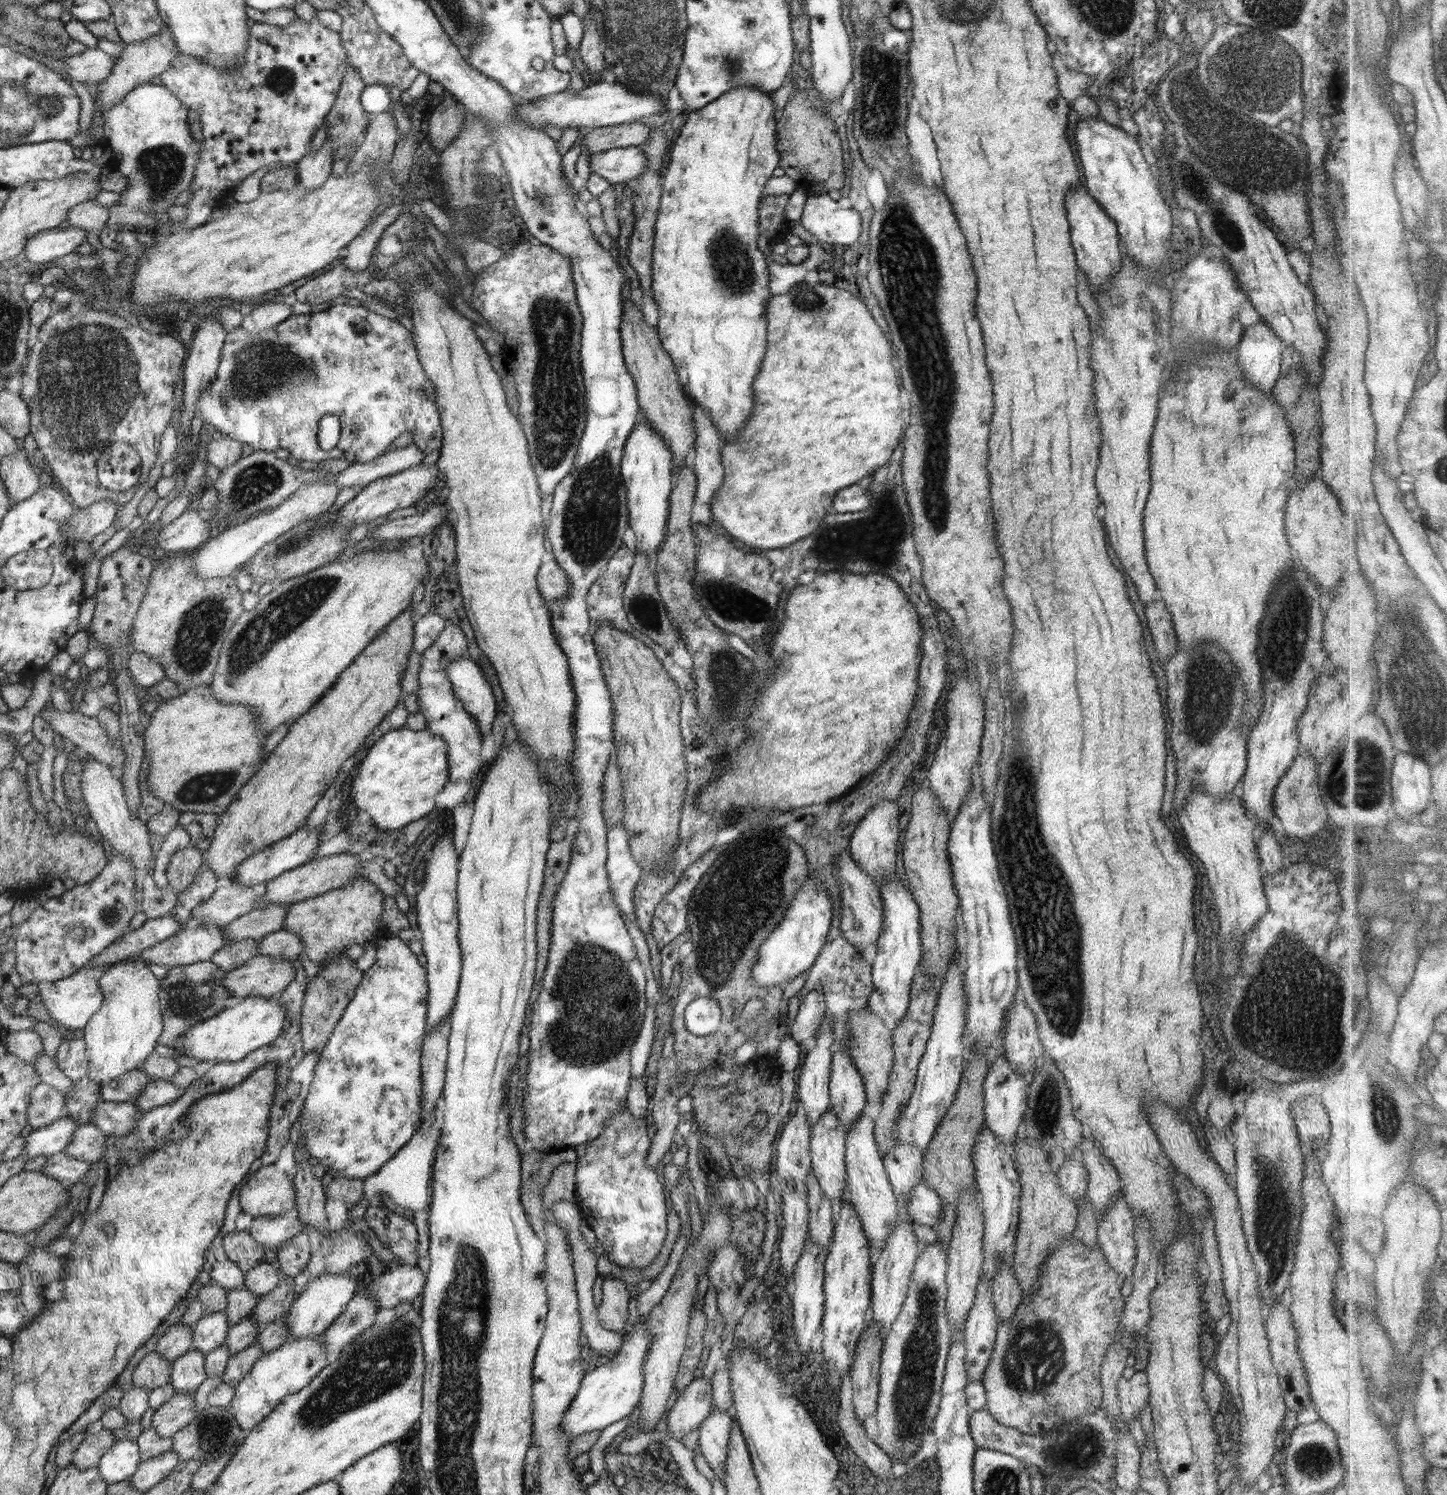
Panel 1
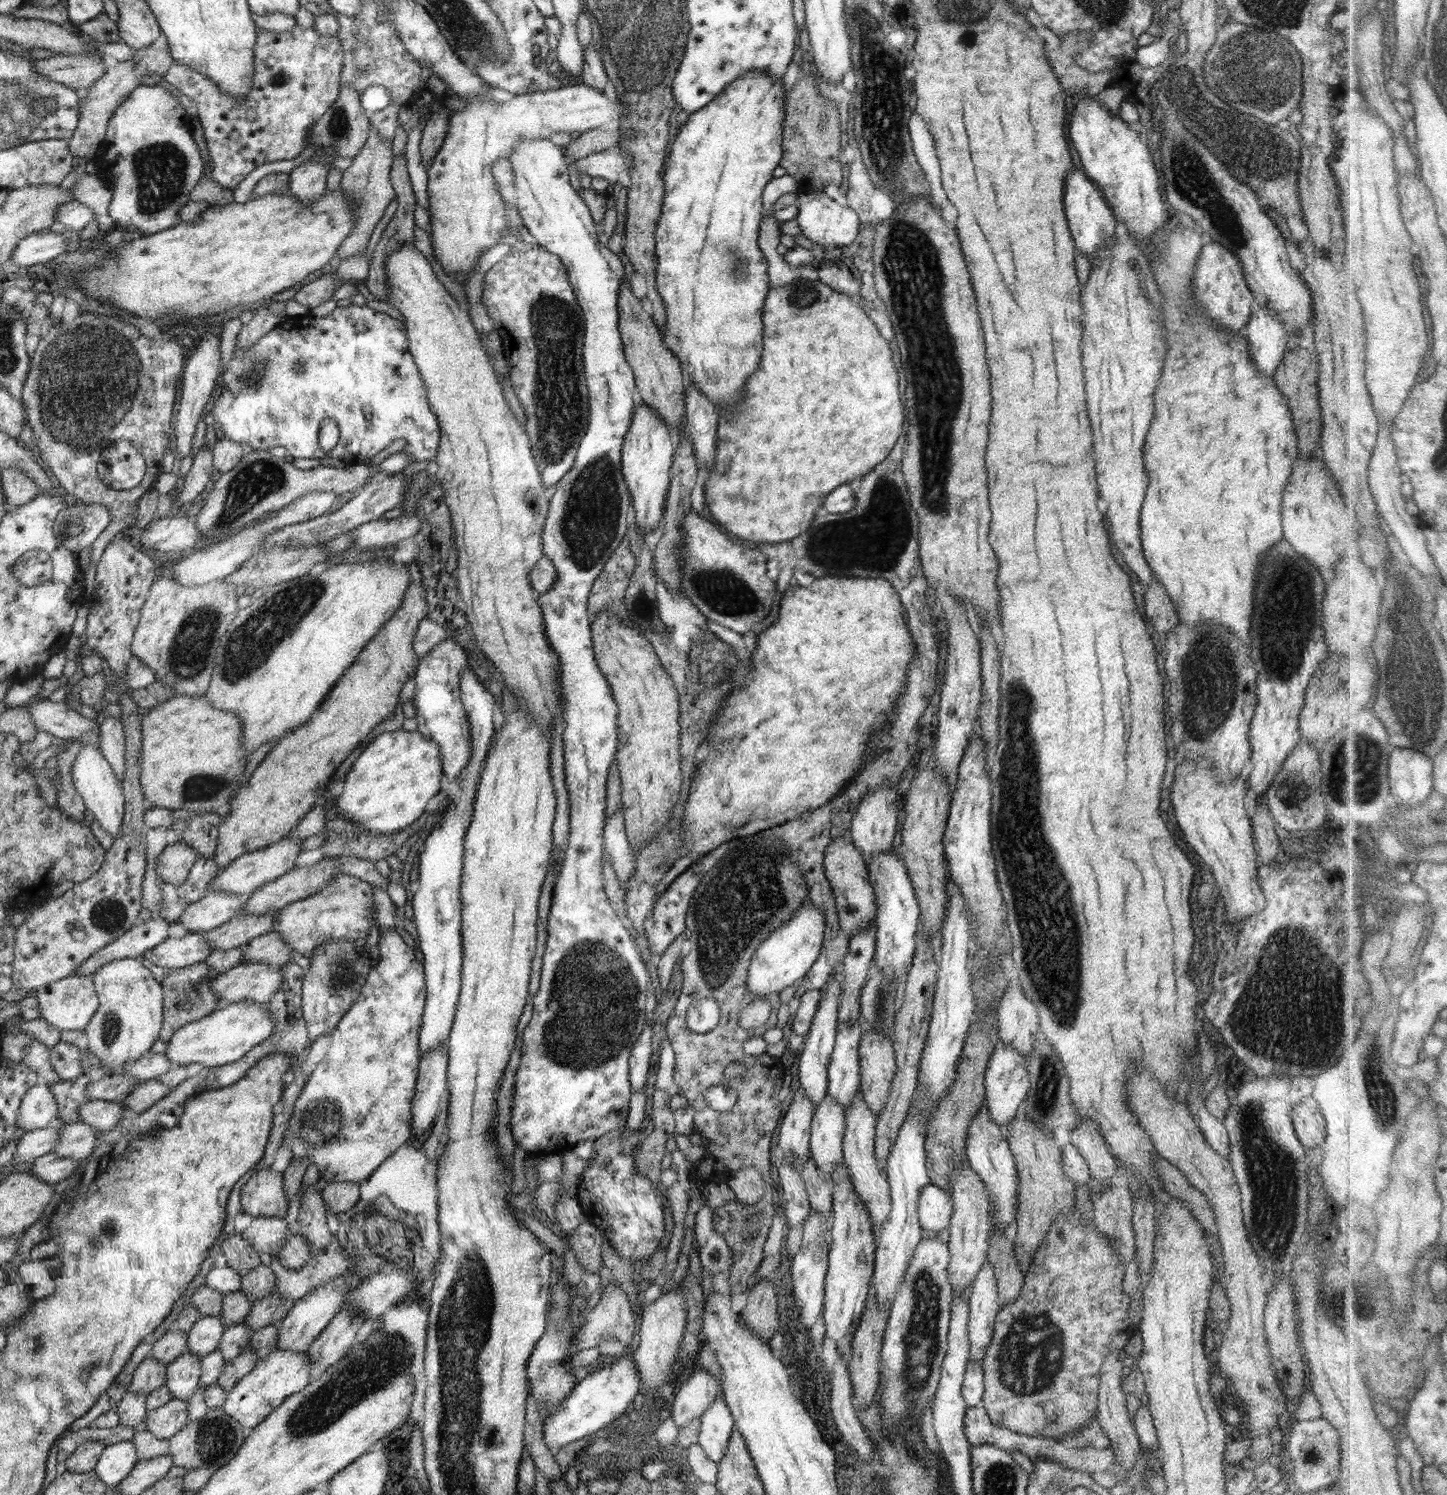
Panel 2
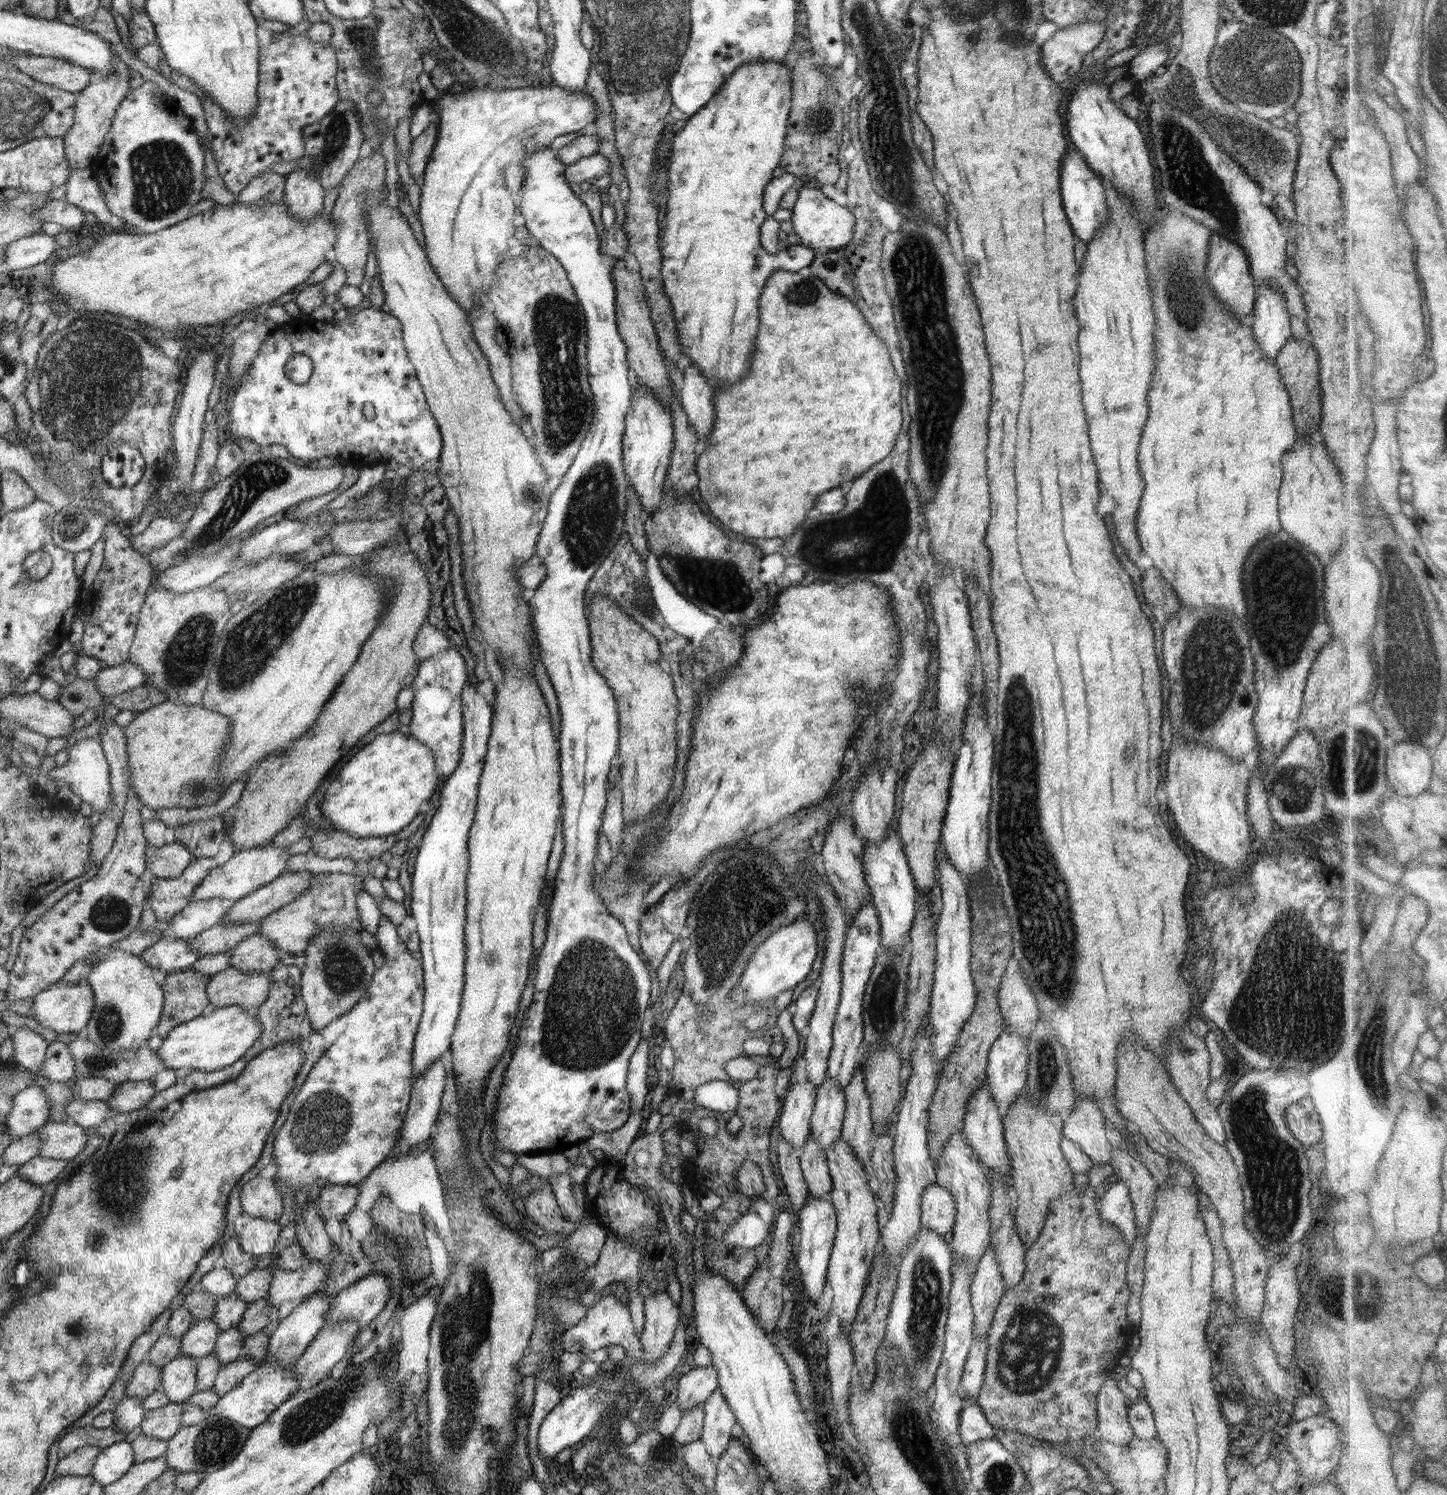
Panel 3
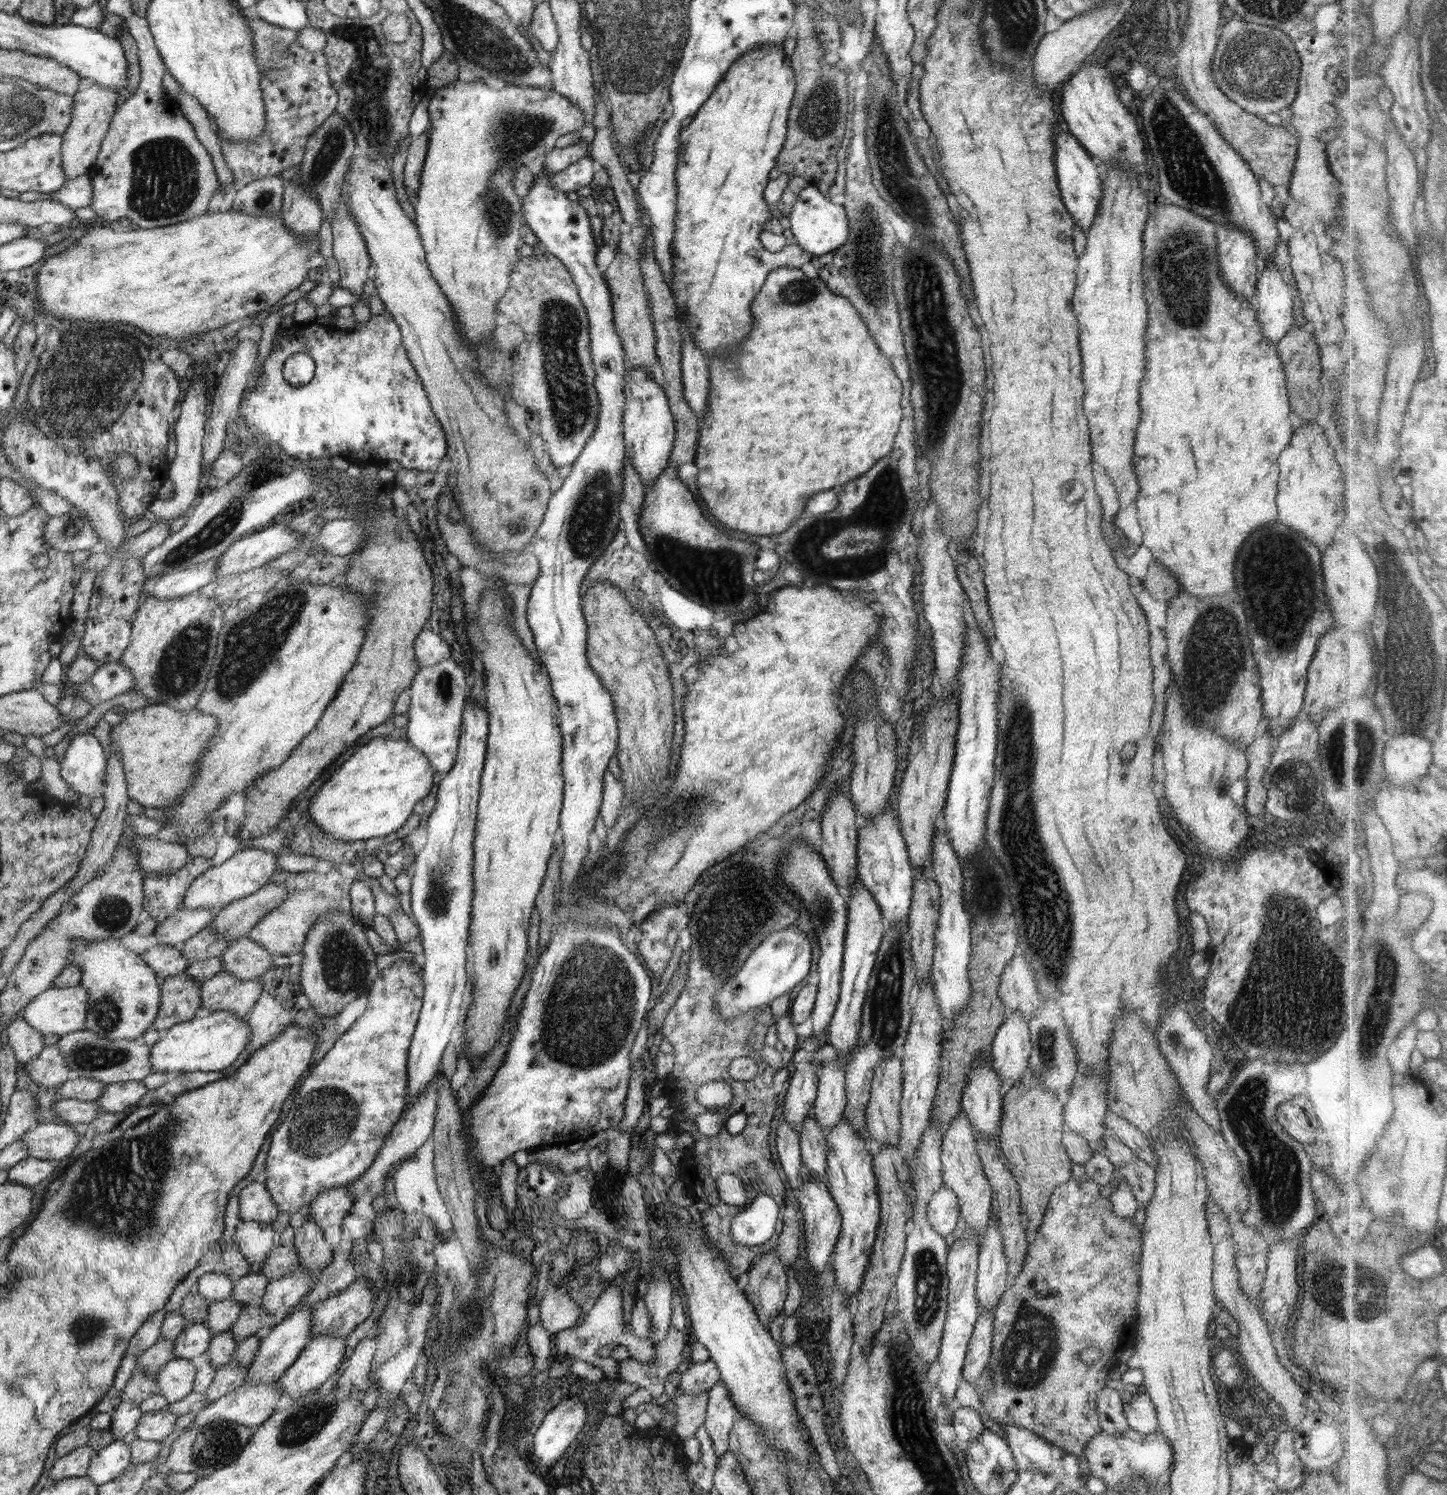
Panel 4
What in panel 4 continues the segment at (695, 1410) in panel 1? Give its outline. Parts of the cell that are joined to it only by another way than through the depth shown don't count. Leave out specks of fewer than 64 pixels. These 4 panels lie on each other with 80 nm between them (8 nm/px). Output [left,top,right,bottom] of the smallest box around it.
[676,1358,721,1394]

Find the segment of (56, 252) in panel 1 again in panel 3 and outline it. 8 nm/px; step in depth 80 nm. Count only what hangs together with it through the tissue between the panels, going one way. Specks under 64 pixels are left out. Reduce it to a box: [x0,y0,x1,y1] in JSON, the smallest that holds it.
[5,233,58,268]

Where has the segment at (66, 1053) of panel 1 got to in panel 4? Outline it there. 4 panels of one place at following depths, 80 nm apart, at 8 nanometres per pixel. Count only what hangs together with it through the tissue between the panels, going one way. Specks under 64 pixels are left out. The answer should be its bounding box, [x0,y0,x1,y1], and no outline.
[20,1045,72,1088]

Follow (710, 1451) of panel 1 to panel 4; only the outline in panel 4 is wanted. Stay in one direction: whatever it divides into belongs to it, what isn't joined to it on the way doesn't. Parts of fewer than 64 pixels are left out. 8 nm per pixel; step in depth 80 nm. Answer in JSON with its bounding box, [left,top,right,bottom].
[705,1380,739,1457]

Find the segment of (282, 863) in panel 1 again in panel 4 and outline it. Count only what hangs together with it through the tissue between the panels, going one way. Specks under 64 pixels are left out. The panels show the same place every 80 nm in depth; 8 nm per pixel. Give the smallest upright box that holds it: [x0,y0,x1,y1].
[182,849,279,912]

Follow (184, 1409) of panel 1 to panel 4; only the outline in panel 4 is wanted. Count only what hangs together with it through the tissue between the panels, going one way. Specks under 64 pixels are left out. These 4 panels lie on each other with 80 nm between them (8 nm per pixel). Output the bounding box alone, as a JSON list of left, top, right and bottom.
[134,1408,178,1443]

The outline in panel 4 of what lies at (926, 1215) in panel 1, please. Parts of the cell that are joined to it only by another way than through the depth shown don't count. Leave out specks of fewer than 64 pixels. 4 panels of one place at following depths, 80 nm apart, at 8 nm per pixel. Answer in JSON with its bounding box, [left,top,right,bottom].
[927,1186,960,1237]

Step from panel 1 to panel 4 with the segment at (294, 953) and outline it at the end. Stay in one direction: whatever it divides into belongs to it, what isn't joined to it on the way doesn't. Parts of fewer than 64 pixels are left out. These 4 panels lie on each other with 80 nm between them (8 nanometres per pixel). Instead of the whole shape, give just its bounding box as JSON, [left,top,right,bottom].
[220,937,274,981]

